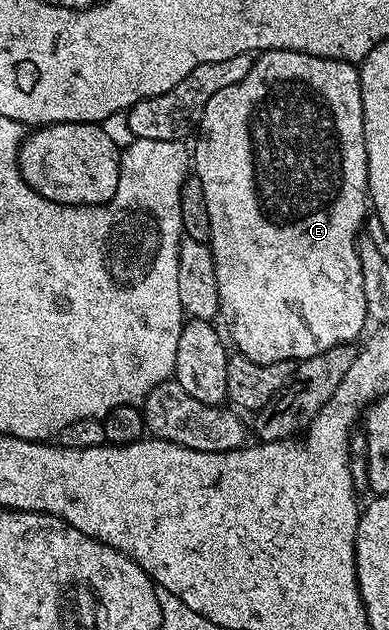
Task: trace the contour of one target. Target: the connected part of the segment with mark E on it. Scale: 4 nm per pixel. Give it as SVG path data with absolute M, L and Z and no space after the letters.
M265 49L265 50L263 50L263 52L261 52L261 53L260 53L260 54L259 54L259 56L257 56L257 57L256 57L256 58L255 58L255 60L253 60L253 62L252 62L252 66L251 66L251 67L250 67L250 71L249 71L249 72L248 72L248 73L247 73L247 74L246 74L246 79L242 79L242 83L234 83L234 87L222 87L222 91L214 91L214 95L210 95L210 103L206 103L206 107L205 107L205 108L204 108L204 114L203 114L203 115L202 115L202 119L201 119L201 120L200 120L200 124L199 124L199 126L198 126L198 134L199 134L199 133L200 133L200 142L198 142L198 143L197 143L197 145L196 145L196 149L195 149L195 145L194 145L194 175L195 175L195 176L196 176L196 177L197 177L197 179L198 179L198 180L199 180L199 181L200 181L200 182L201 182L201 183L202 183L202 184L204 184L204 190L205 190L205 191L206 191L206 211L207 211L207 212L208 212L208 214L209 214L209 215L210 215L210 244L211 244L211 246L212 246L212 254L213 254L213 255L214 255L214 275L218 275L218 299L219 299L219 300L220 300L220 311L219 311L219 316L220 316L220 317L221 317L221 318L223 318L223 317L224 317L224 321L225 321L225 323L226 323L226 324L228 324L228 333L229 333L229 334L228 334L228 333L227 333L227 336L228 336L228 337L229 337L229 338L230 338L230 341L231 341L231 337L230 337L230 336L232 336L232 341L233 341L233 343L234 343L234 344L236 344L236 349L235 349L235 352L236 352L236 353L237 353L237 354L239 354L239 356L242 356L242 357L245 357L245 358L246 358L246 359L250 359L250 360L251 360L251 361L253 361L253 362L254 362L254 363L282 363L282 362L283 362L283 361L294 361L294 362L297 362L297 363L299 363L299 362L301 362L301 361L305 361L305 360L306 360L306 359L310 359L310 358L311 358L311 357L313 357L313 356L314 356L314 355L318 355L318 354L319 354L319 353L321 353L321 352L322 352L322 351L326 351L326 350L327 350L327 349L329 349L329 348L330 348L330 347L334 347L334 346L335 346L335 345L343 345L343 344L345 344L345 343L352 343L352 342L355 342L355 341L356 341L356 340L357 340L357 339L356 339L356 338L355 338L355 337L356 337L356 336L358 336L358 335L359 335L359 333L360 333L360 332L362 332L362 331L363 331L363 329L364 329L364 324L366 324L366 323L367 323L367 324L369 324L369 321L370 321L370 318L369 318L369 316L368 316L368 308L367 308L367 307L366 307L366 295L365 295L365 294L364 294L364 292L362 292L362 263L361 263L361 262L360 262L360 259L359 259L359 257L358 257L358 251L357 251L357 250L356 250L356 239L357 239L357 237L359 237L359 236L361 236L361 233L362 233L362 230L363 230L363 229L364 229L364 228L365 228L365 225L366 225L366 218L367 218L367 217L368 217L368 216L369 216L369 213L370 213L370 198L369 198L369 195L368 195L368 160L367 160L367 159L366 159L366 139L365 139L365 138L364 138L364 116L363 116L363 115L362 115L362 87L361 87L361 86L360 86L360 70L359 70L359 68L357 68L357 66L356 66L356 65L355 65L355 64L353 64L353 62L350 62L350 61L339 61L339 60L338 60L338 59L326 59L326 58L325 58L325 57L319 57L319 56L318 56L318 55L306 55L306 54L305 54L305 53L299 53L299 52L298 52L298 51L286 51L286 50L285 50L285 49Z

